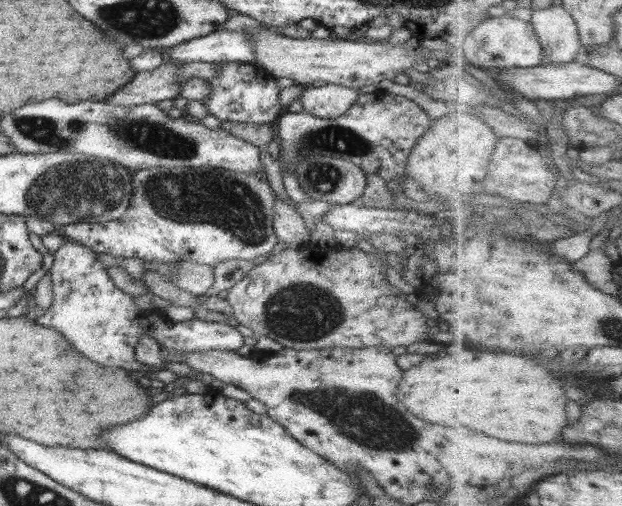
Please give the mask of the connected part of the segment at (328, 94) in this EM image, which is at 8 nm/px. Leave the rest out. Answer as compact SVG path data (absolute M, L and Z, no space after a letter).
M326 84L305 87L299 99L306 112L321 119L331 119L347 113L359 96L358 88Z

